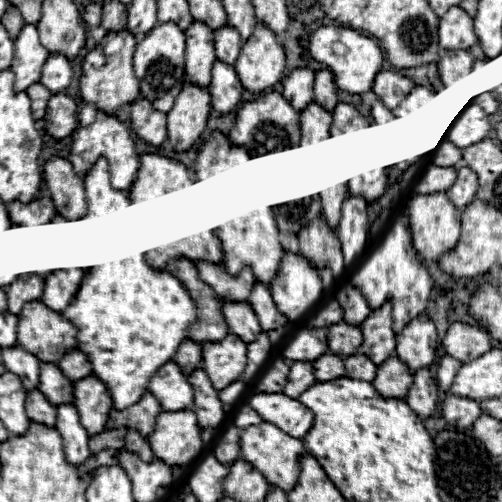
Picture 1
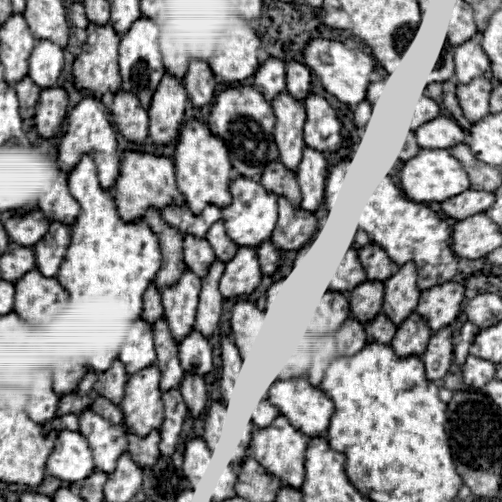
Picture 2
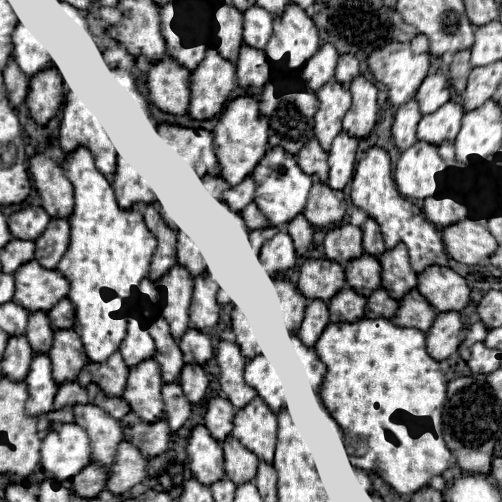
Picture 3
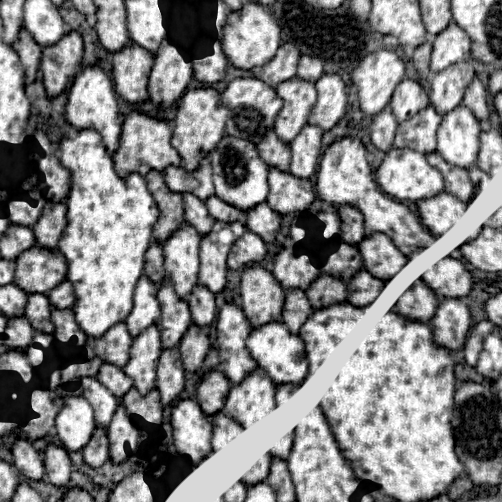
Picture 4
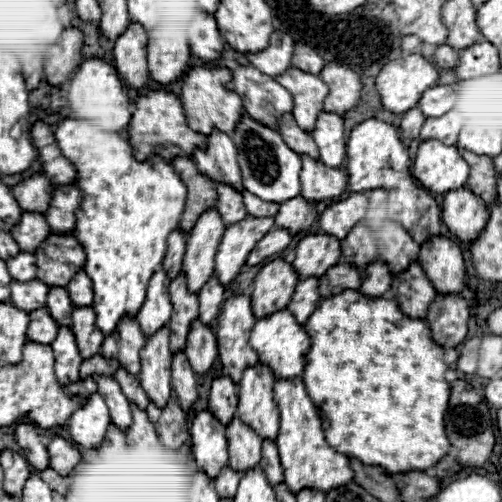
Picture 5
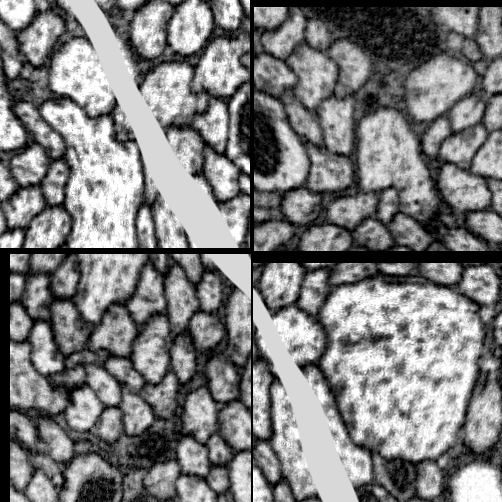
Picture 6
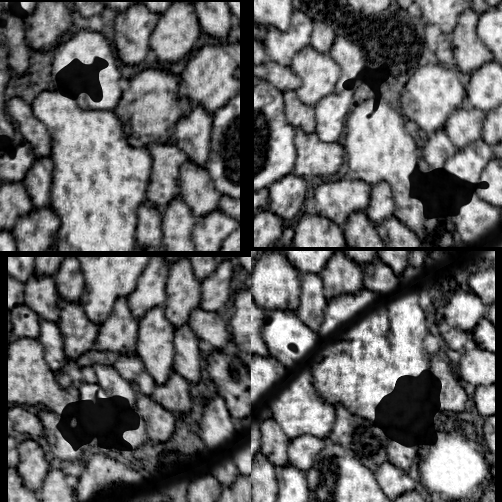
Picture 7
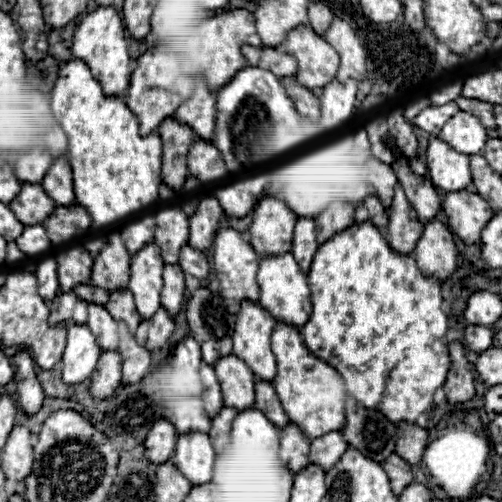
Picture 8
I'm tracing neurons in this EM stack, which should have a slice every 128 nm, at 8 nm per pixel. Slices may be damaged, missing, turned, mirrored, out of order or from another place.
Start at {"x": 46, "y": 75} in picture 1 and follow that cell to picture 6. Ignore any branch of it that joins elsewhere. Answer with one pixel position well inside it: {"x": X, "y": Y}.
{"x": 14, "y": 4}

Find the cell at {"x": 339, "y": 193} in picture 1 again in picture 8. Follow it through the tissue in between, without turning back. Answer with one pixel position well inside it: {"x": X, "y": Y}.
{"x": 317, "y": 60}

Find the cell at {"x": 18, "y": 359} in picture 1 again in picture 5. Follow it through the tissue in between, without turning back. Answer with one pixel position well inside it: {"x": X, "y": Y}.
{"x": 29, "y": 296}

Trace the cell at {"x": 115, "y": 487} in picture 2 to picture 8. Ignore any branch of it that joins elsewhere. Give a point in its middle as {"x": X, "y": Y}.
{"x": 136, "y": 360}

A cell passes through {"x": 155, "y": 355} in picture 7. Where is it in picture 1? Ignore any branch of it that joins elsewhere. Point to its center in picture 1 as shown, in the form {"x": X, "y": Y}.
{"x": 177, "y": 441}

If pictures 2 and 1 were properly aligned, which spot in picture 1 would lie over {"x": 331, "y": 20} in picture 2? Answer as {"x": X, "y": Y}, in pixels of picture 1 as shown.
{"x": 352, "y": 15}

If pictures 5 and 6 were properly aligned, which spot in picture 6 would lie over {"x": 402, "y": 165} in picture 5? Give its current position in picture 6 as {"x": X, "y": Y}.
{"x": 413, "y": 181}

